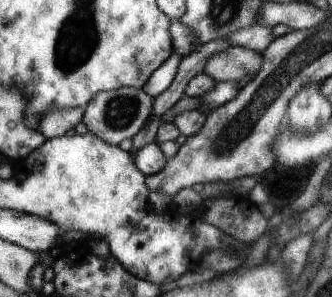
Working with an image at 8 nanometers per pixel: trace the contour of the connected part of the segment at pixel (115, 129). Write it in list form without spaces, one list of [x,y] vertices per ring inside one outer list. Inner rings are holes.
[[[124,86],[117,90],[99,91],[87,103],[83,123],[106,143],[118,146],[124,139],[132,139],[144,129],[154,115],[154,103],[156,98],[148,95],[143,88]]]

